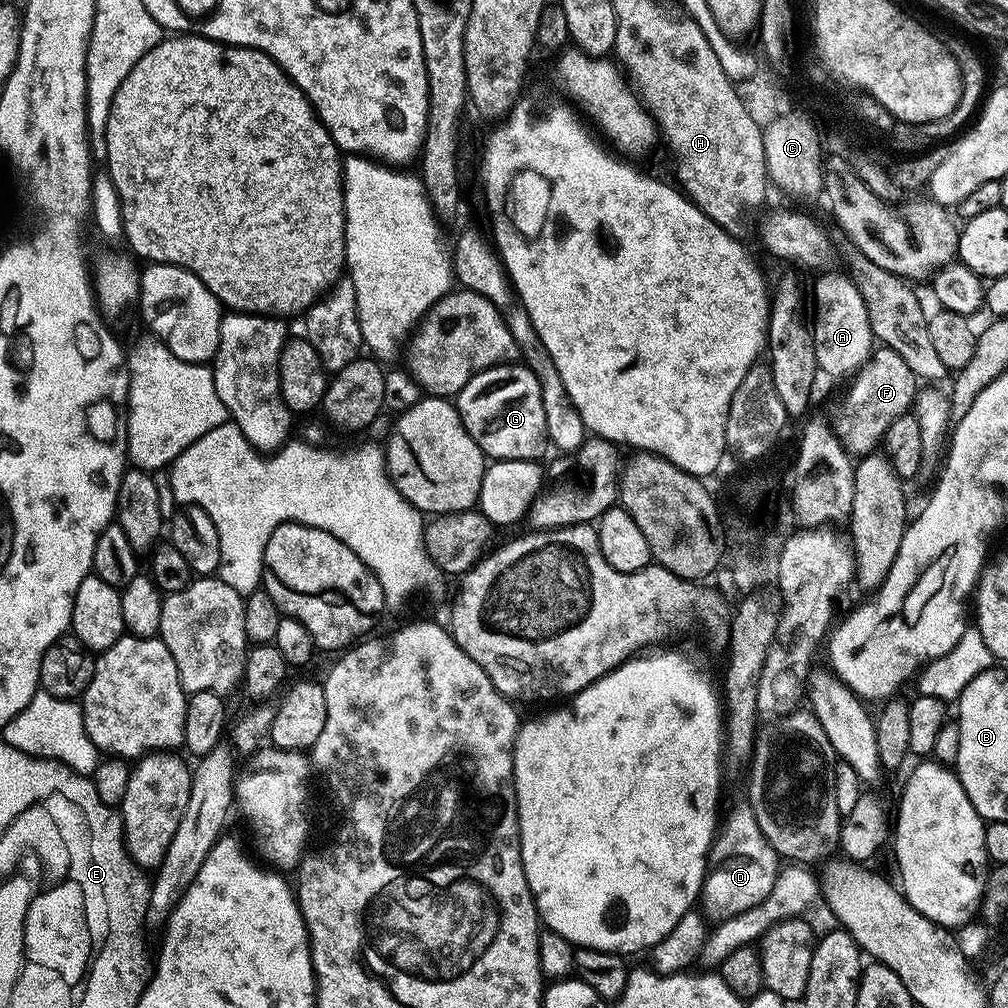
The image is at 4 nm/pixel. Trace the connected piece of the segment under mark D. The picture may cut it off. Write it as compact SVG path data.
M740 798L725 818L723 815L708 853L708 862L708 871L701 888L701 901L709 913L716 912L720 918L736 915L751 906L760 905L763 898L770 894L780 869L780 857L762 834L747 799Z

